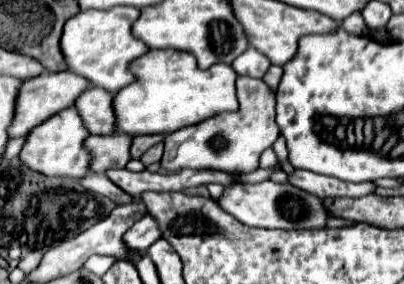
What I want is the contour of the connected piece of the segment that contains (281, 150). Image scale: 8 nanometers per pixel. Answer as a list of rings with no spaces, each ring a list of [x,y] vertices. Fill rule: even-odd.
[[[283,136],[277,138],[277,142],[273,144],[273,150],[275,150],[275,154],[277,154],[277,158],[279,158],[283,170],[285,170],[285,172],[293,172],[291,164],[287,162],[287,146],[285,146],[285,138],[283,138]]]

